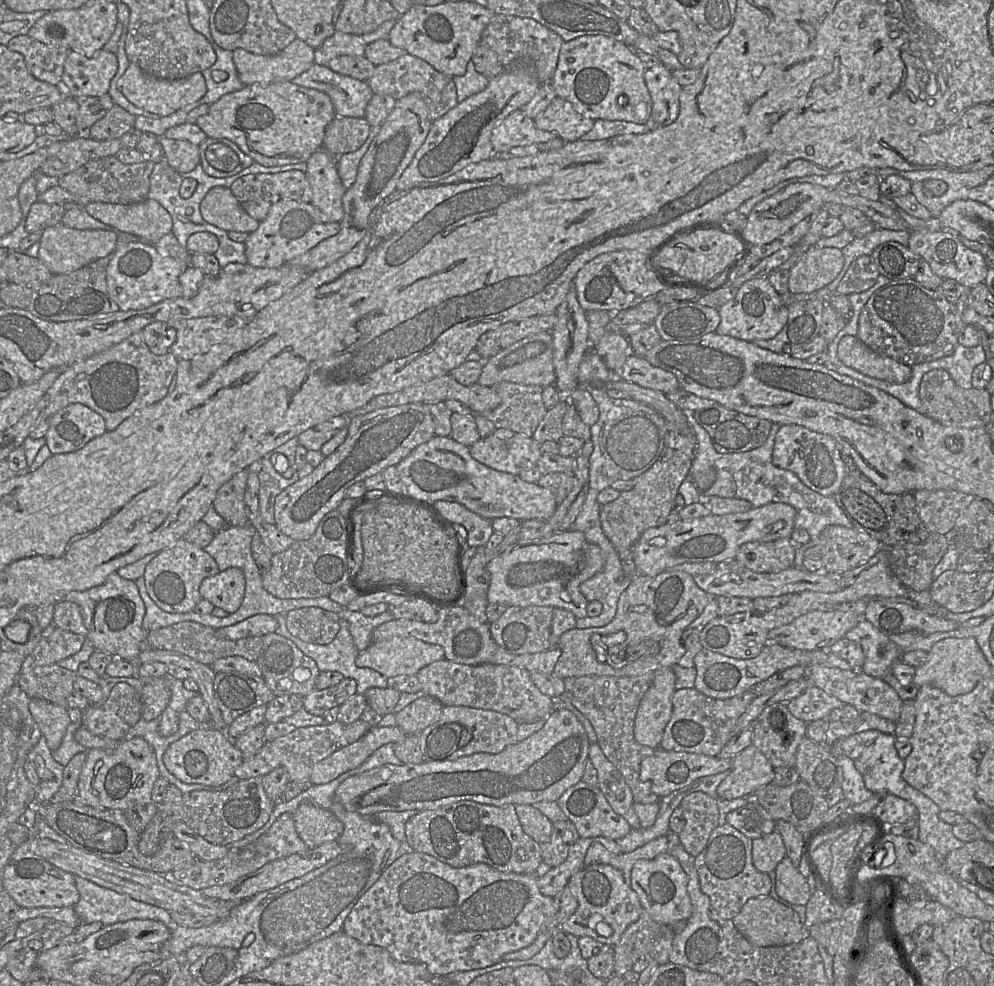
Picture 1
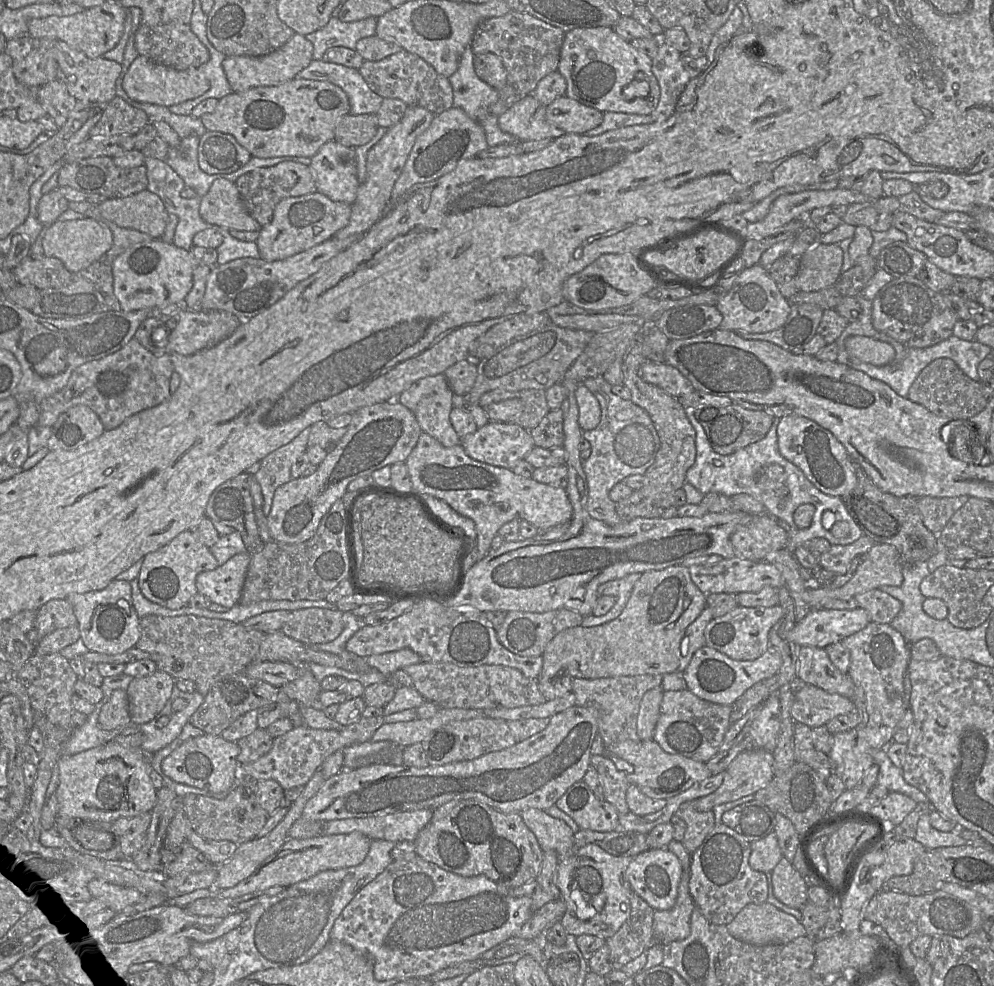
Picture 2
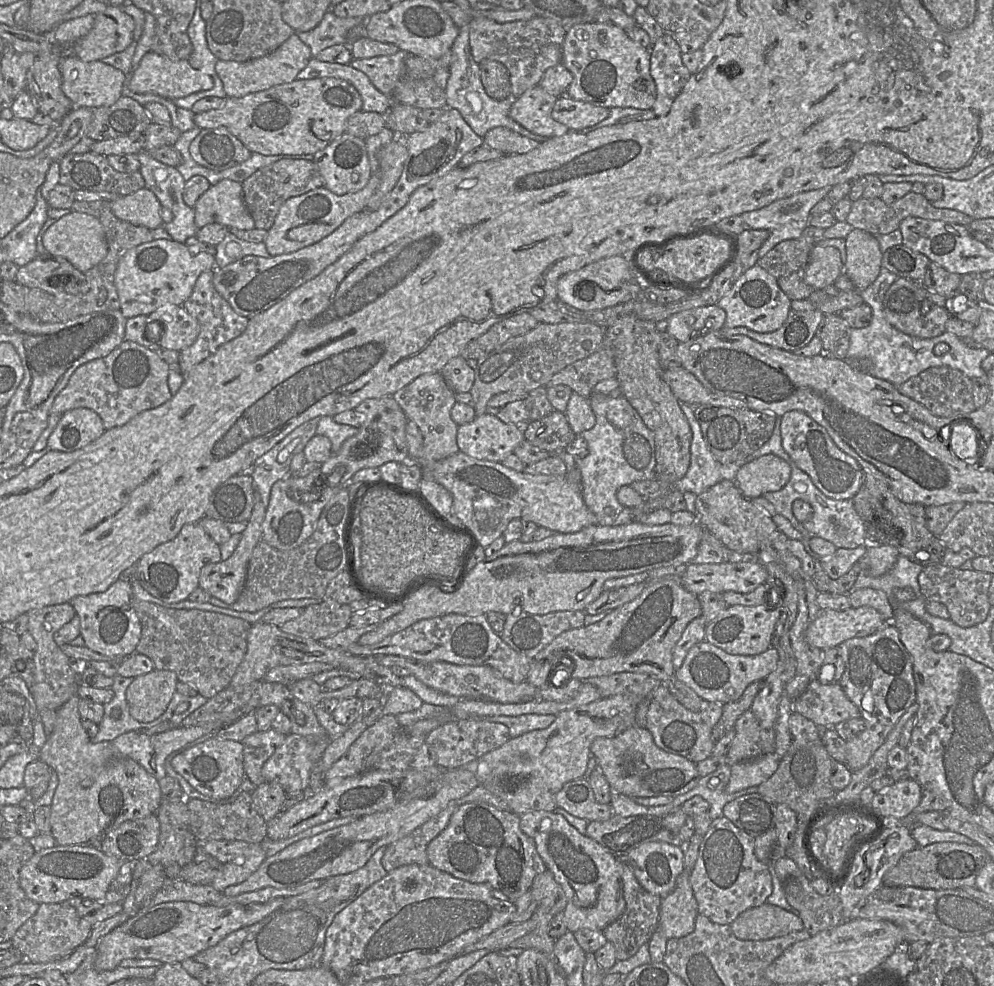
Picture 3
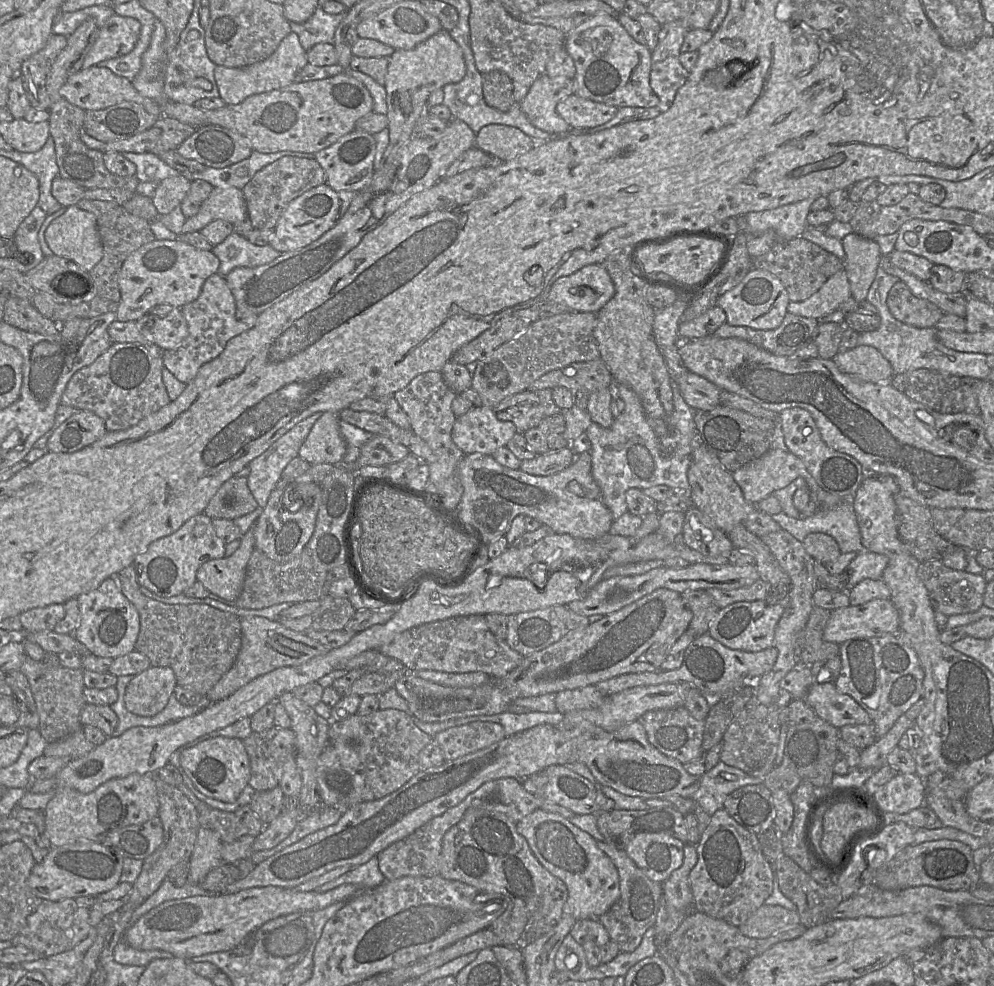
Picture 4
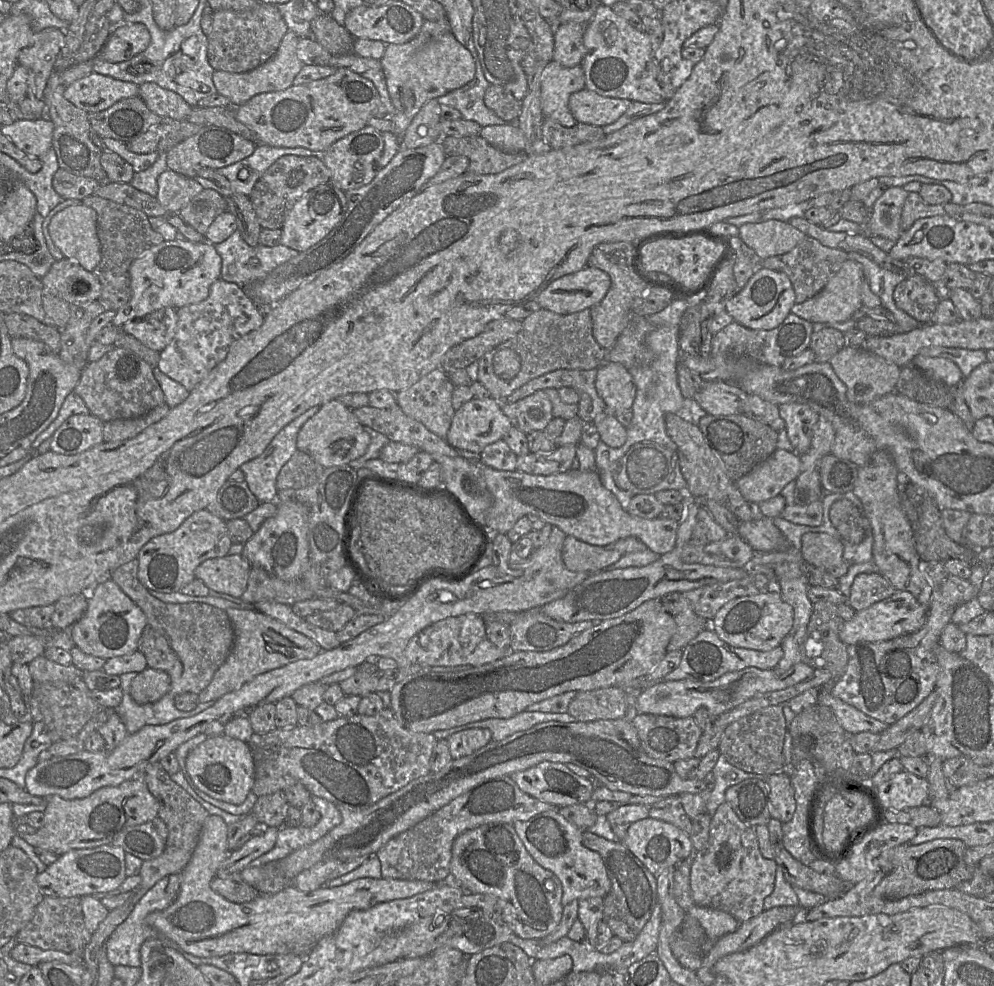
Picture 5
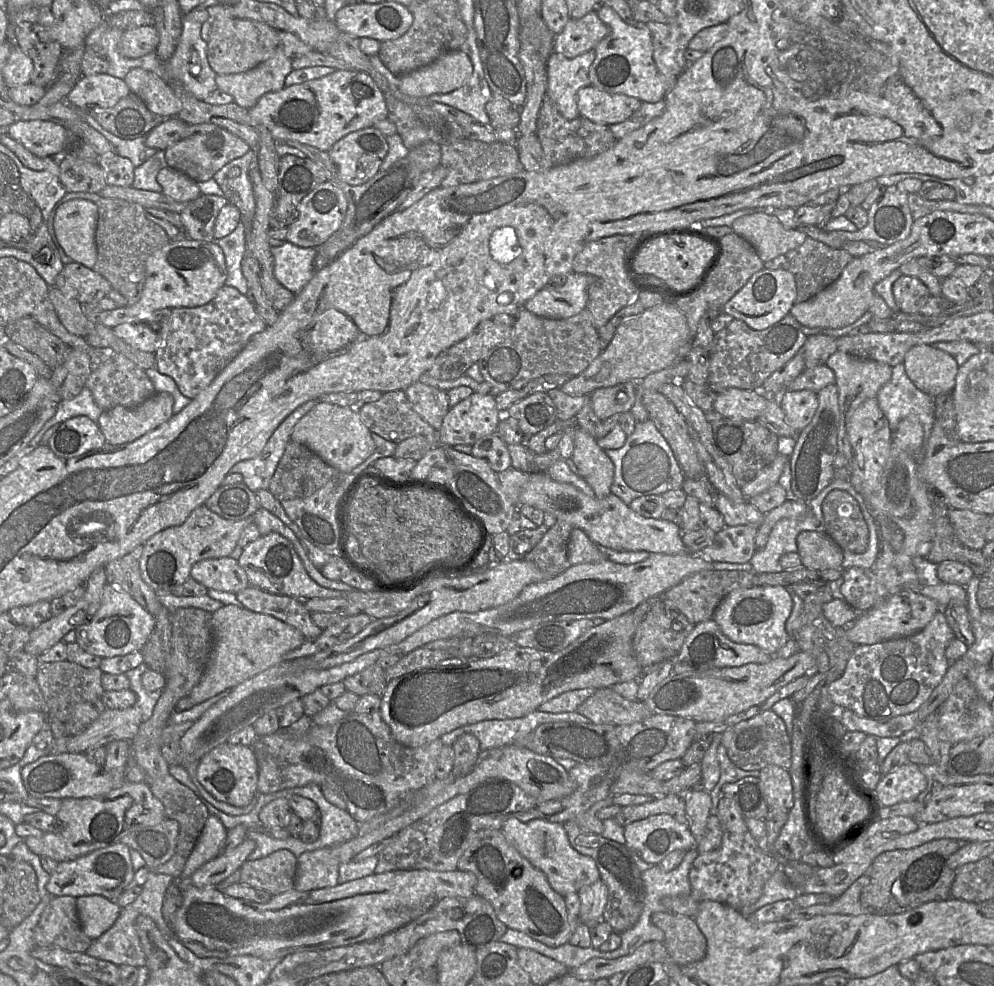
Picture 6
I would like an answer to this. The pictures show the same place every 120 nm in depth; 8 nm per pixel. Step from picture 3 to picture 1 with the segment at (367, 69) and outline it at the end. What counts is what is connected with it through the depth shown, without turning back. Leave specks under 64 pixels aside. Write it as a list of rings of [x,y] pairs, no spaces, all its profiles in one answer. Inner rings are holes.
[[[405,53],[394,61],[376,66],[373,75],[366,82],[374,94],[390,95],[396,100],[418,92],[427,105],[432,121],[458,105],[457,90],[452,77],[437,71],[423,59],[409,53]]]

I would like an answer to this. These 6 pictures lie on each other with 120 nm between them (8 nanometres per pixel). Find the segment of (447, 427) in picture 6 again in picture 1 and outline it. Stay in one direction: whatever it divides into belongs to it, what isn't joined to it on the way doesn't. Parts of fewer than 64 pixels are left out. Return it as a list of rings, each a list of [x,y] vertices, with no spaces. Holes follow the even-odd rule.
[[[495,429],[486,438],[480,438],[469,447],[470,455],[478,462],[501,472],[518,475],[522,471],[531,469],[537,465],[543,452],[541,444],[532,437],[508,429]]]

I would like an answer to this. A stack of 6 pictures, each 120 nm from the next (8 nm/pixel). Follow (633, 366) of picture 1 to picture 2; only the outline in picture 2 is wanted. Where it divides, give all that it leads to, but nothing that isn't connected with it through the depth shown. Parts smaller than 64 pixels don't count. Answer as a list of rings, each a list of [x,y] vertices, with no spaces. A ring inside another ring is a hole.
[[[644,362],[638,371],[645,382],[663,389],[674,398],[694,391],[691,382],[675,367],[666,363]]]

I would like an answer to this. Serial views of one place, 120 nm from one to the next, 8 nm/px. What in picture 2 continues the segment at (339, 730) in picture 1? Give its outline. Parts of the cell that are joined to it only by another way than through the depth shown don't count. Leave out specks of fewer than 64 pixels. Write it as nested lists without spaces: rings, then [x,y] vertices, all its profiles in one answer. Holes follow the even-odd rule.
[[[384,715],[362,717],[358,722],[344,726],[341,730],[315,729],[307,726],[294,727],[287,733],[274,738],[271,750],[258,760],[240,764],[239,775],[256,780],[276,780],[283,789],[305,786],[322,763],[336,751],[371,740],[371,737],[384,724]]]

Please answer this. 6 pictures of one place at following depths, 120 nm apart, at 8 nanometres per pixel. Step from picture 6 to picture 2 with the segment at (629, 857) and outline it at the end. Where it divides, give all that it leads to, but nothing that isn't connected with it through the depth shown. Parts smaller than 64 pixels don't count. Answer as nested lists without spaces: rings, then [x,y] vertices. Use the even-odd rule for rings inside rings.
[[[637,893],[630,896],[630,916],[620,929],[606,940],[610,948],[610,963],[621,970],[653,945],[653,917],[655,910]]]

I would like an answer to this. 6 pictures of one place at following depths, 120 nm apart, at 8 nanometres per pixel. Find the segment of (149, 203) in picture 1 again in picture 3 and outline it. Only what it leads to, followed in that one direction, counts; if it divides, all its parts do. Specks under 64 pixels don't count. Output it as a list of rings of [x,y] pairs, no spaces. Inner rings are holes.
[[[145,187],[130,195],[119,197],[111,203],[111,209],[117,218],[150,230],[164,224],[161,218],[160,201]]]

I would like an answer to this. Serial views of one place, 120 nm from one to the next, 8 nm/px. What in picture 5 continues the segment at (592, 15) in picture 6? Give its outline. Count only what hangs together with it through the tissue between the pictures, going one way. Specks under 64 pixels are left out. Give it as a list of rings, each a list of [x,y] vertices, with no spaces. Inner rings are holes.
[[[568,22],[554,26],[554,61],[568,68],[581,64],[585,55],[583,35],[586,25]]]

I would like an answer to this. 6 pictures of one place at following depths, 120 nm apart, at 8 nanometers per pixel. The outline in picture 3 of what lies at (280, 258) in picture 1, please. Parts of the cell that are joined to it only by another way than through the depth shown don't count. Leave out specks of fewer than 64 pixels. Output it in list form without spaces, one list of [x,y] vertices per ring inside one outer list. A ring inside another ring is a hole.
[[[378,173],[371,174],[366,186],[353,193],[337,195],[324,186],[287,199],[280,207],[272,227],[267,231],[264,244],[270,256],[297,251],[331,234],[348,217],[362,211],[380,184]]]

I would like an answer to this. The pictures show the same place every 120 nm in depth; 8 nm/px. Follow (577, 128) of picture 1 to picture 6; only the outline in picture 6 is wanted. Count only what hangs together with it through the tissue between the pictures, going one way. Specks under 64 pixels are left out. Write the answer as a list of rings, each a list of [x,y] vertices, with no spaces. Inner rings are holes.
[[[592,85],[577,92],[579,114],[597,124],[623,122],[639,109],[641,103],[635,97],[609,93]]]

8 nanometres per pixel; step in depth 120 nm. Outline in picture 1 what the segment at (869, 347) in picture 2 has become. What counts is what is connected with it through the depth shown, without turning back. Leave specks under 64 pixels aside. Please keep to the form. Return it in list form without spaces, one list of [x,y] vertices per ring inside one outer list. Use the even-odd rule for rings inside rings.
[[[848,335],[841,339],[837,357],[844,365],[891,384],[905,383],[912,375],[910,366],[890,357],[879,355],[866,346],[857,335]]]

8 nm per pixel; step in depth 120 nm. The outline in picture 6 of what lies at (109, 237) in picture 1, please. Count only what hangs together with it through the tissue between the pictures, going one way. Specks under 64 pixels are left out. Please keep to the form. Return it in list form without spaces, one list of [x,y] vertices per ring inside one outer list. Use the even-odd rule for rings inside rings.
[[[82,199],[64,202],[54,216],[54,232],[66,255],[90,269],[97,260],[97,217],[97,206]]]

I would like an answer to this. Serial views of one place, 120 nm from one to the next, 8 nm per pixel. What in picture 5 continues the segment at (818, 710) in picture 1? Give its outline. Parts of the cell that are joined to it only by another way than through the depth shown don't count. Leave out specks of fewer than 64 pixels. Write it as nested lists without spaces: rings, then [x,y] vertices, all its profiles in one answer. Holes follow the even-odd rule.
[[[826,687],[820,688],[818,703],[832,709],[848,736],[865,731],[881,734],[888,727],[887,724],[867,716],[855,707],[833,696]]]

